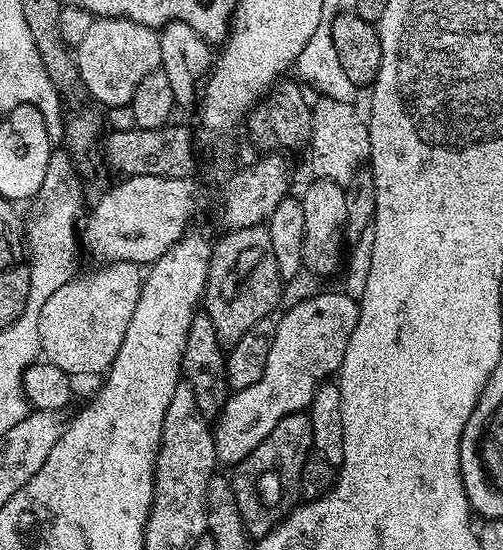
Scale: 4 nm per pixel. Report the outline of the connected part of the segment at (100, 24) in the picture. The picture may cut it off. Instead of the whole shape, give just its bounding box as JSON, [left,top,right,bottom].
[75,16,161,110]

